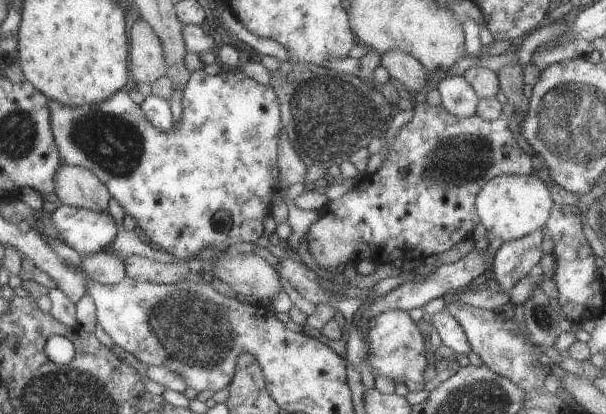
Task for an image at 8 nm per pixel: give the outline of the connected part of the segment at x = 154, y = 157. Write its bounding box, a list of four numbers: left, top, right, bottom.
[49,68,284,261]

